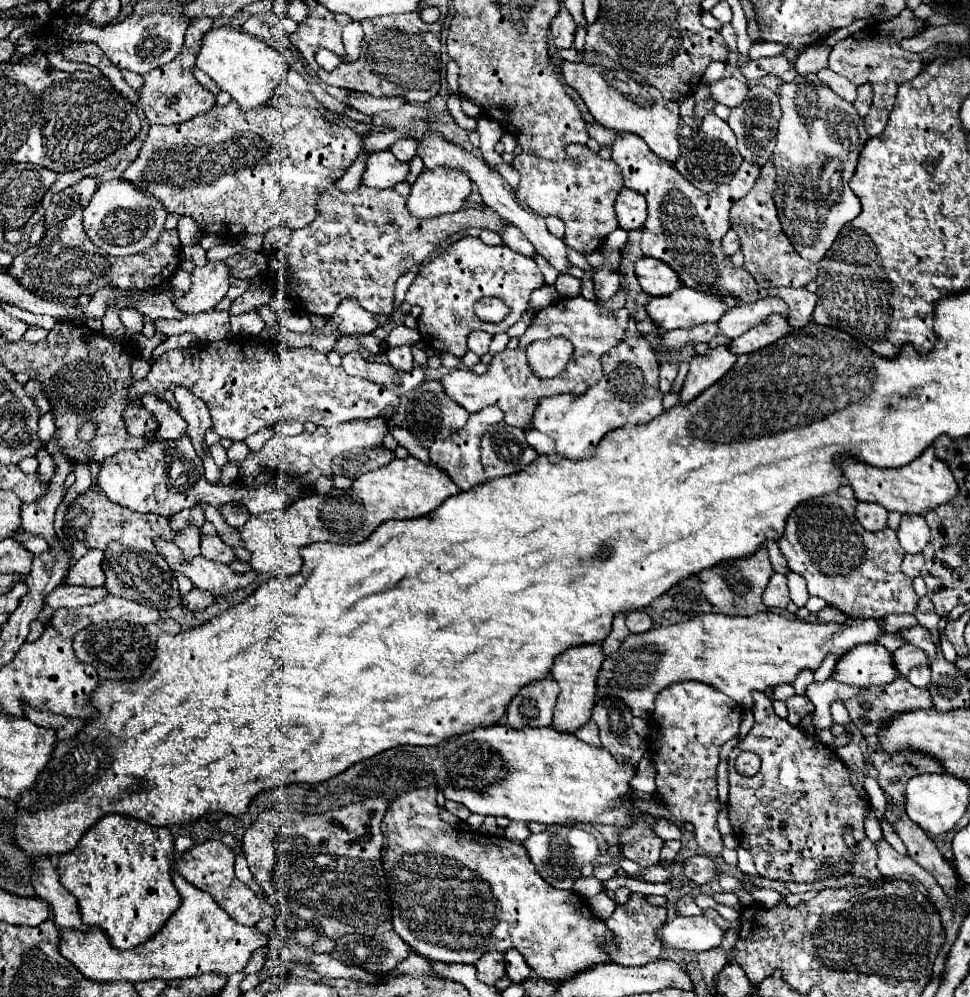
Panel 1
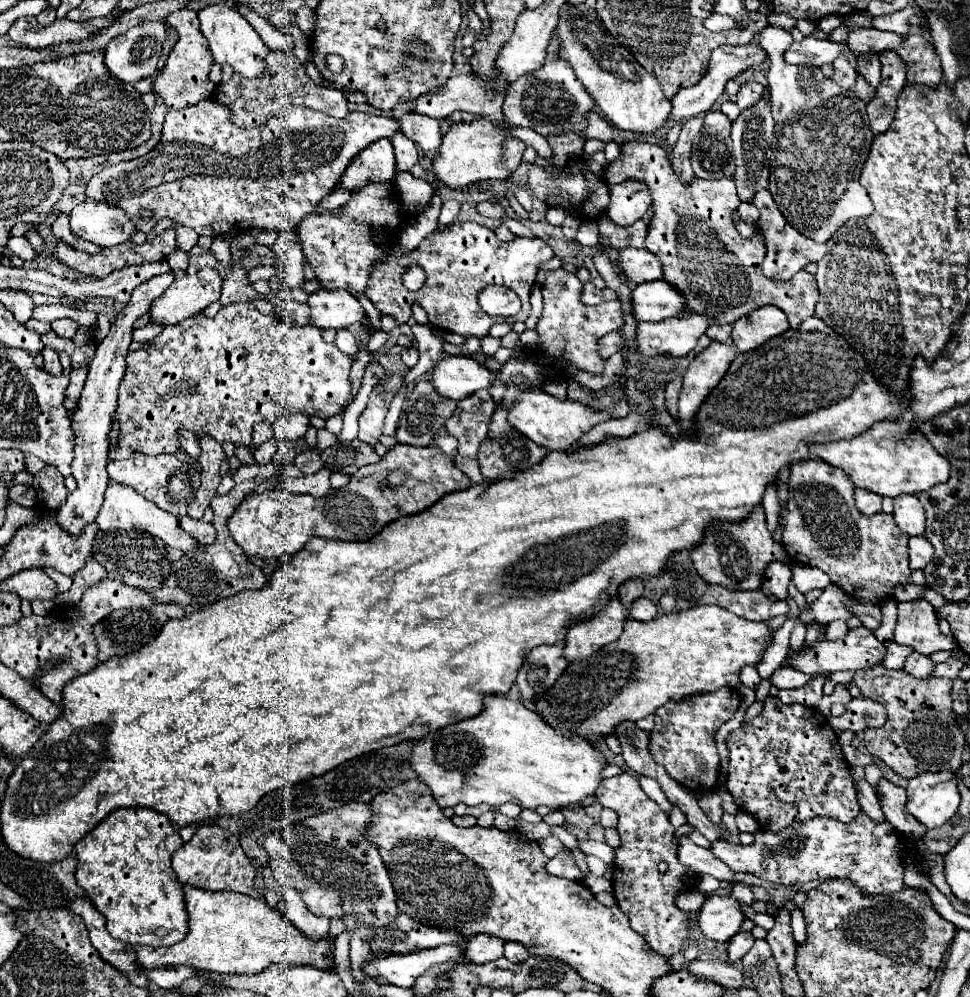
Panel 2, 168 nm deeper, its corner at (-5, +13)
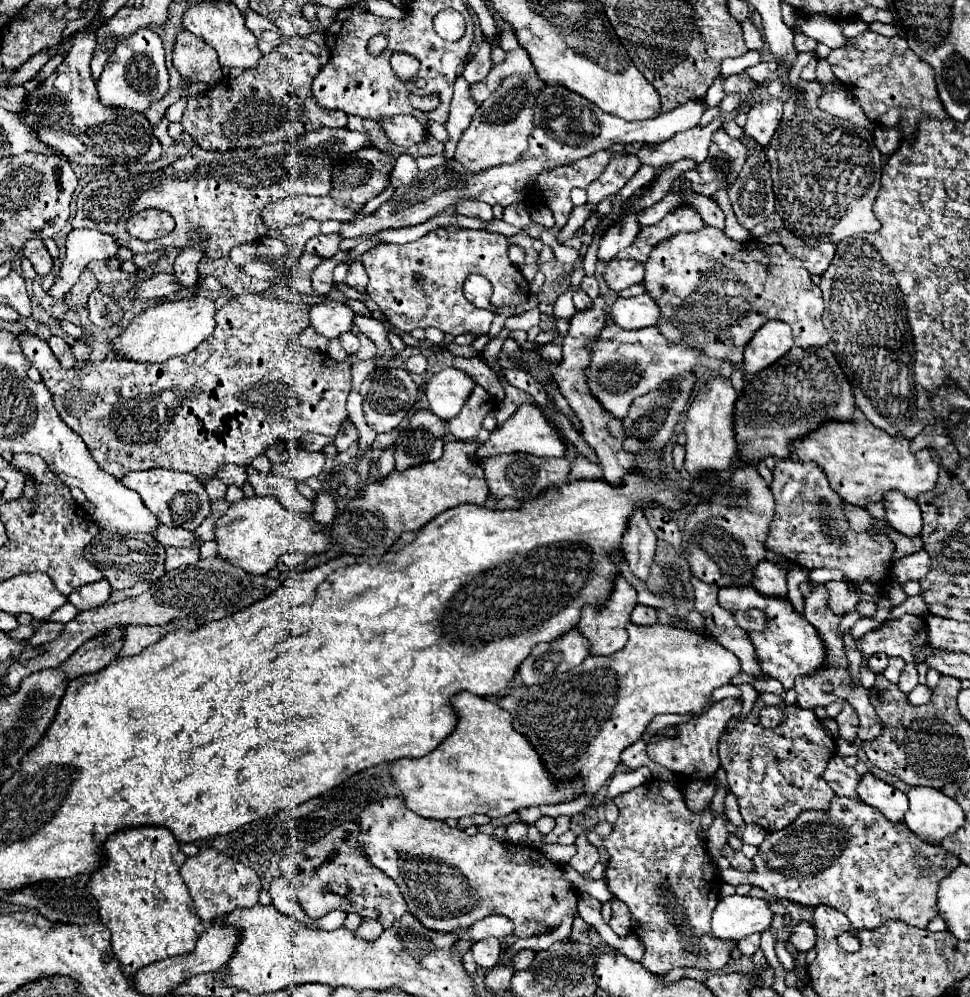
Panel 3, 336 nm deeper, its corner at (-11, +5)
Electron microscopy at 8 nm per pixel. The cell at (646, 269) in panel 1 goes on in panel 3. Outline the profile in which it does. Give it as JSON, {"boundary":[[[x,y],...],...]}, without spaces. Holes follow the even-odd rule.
{"boundary":[[[620,258],[610,260],[604,270],[604,280],[610,290],[620,292],[644,280],[644,266],[636,260],[620,260]]]}

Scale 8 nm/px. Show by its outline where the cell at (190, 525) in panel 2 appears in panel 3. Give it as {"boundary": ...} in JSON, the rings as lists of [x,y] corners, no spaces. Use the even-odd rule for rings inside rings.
{"boundary":[[[158,524],[156,532],[152,532],[152,536],[162,544],[162,546],[174,546],[174,548],[186,548],[196,544],[194,542],[194,534],[184,530],[184,528],[170,528],[164,524]]]}

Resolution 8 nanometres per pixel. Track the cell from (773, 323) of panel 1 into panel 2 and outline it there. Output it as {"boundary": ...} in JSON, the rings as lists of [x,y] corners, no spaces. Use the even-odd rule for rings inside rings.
{"boundary":[[[762,306],[734,322],[732,338],[738,352],[748,352],[790,328],[786,314],[776,306]]]}

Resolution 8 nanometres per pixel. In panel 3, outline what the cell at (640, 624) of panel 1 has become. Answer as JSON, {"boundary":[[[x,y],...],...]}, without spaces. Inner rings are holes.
{"boundary":[[[636,604],[636,608],[632,610],[632,616],[630,620],[634,624],[642,624],[642,626],[650,626],[650,624],[656,624],[656,610],[654,608],[648,608],[648,606],[642,606],[642,604]]]}

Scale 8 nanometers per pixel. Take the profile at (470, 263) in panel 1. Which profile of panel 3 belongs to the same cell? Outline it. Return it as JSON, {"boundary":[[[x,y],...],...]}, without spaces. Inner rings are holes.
{"boundary":[[[436,228],[416,242],[408,244],[380,244],[362,254],[362,264],[368,272],[366,292],[380,306],[382,314],[400,330],[436,326],[438,330],[460,336],[476,332],[488,334],[494,318],[492,310],[482,310],[470,304],[462,294],[462,284],[468,274],[482,274],[494,284],[490,298],[492,306],[520,306],[528,300],[528,282],[522,272],[510,262],[506,236],[486,230],[446,230]]]}

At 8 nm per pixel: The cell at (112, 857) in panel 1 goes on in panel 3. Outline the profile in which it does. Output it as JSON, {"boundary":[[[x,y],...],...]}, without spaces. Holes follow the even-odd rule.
{"boundary":[[[128,828],[108,838],[104,846],[104,864],[100,866],[100,870],[90,874],[88,890],[100,904],[100,920],[112,932],[110,948],[114,958],[120,962],[124,976],[132,976],[136,970],[170,956],[186,956],[188,952],[192,952],[196,940],[206,930],[202,920],[196,916],[188,886],[180,876],[180,866],[184,864],[184,860],[186,856],[180,852],[178,842],[168,828]]]}

